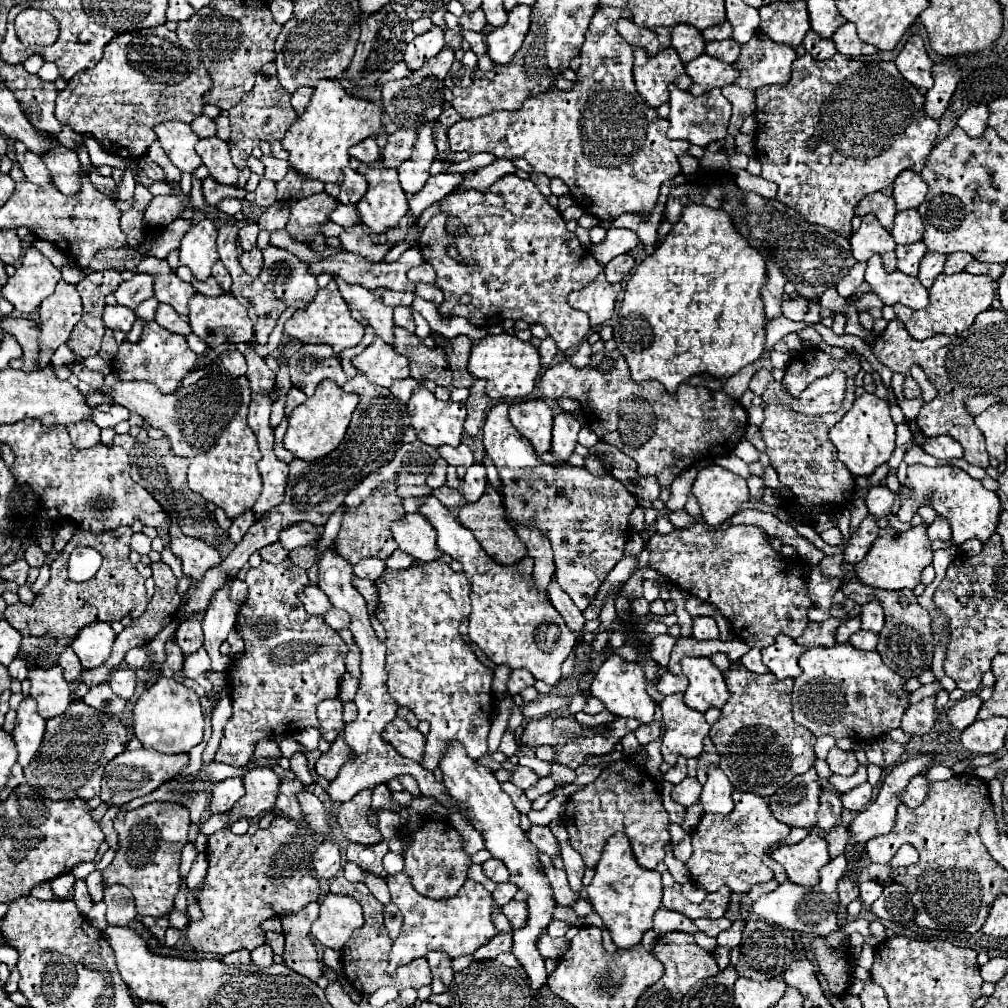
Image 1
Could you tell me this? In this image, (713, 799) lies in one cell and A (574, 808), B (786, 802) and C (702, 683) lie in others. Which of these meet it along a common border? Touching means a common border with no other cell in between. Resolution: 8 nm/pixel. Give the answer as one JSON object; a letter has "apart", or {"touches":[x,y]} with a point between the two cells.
{"A":"apart","B":"apart","C":"apart"}

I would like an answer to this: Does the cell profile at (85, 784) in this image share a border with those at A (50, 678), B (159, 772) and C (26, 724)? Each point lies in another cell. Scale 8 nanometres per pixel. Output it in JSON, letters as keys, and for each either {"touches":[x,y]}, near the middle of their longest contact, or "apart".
{"A":{"touches":[62,712]},"B":{"touches":[105,767]},"C":{"touches":[39,745]}}

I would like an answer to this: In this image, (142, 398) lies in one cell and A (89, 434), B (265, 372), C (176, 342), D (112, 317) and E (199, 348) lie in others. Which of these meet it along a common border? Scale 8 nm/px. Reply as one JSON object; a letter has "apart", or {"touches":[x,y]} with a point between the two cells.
{"A":"apart","B":{"touches":[249,382]},"C":{"touches":[150,383]},"D":"apart","E":"apart"}

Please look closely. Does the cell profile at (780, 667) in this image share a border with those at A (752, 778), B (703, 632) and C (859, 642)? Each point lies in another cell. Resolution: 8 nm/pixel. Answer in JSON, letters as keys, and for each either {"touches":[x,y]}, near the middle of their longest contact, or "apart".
{"A":{"touches":[780,678]},"B":"apart","C":"apart"}

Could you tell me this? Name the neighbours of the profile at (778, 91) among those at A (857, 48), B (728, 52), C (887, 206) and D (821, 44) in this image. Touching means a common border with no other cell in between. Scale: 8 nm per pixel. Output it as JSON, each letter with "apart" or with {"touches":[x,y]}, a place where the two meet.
{"A":{"touches":[844,54]},"B":"apart","C":{"touches":[870,194]},"D":{"touches":[817,59]}}

